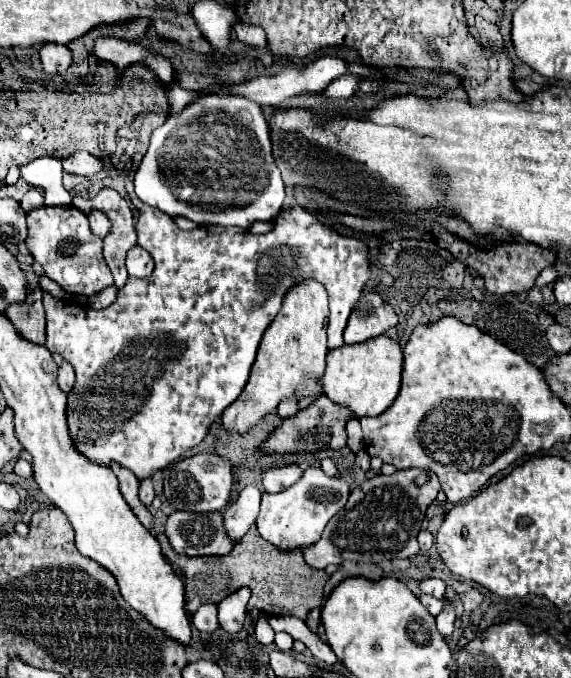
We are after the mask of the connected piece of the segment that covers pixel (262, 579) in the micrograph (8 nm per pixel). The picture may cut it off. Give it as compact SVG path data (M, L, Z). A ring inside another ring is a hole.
M252 526L246 536L232 548L226 556L182 556L172 552L166 538L158 538L164 556L174 562L184 578L186 578L186 610L194 614L202 604L218 604L238 588L246 586L252 592L252 608L262 610L268 616L274 614L290 614L300 620L306 620L306 614L312 608L322 606L324 600L324 586L328 582L328 574L324 570L316 570L308 566L302 558L302 552L296 550L280 550L274 544L262 540L258 530ZM314 574L314 576L310 576Z

